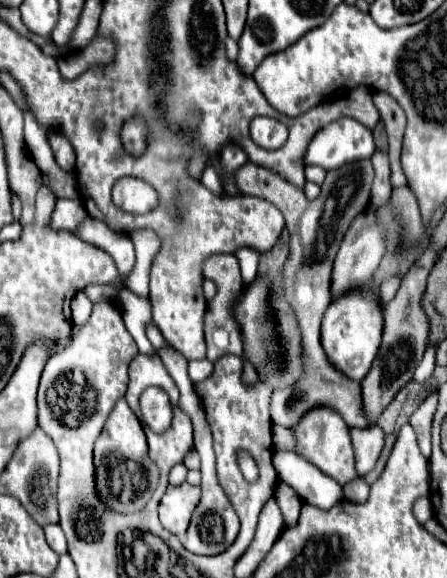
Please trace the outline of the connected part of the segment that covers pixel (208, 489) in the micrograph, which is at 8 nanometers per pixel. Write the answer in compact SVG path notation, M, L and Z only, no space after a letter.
M165 347L159 351L159 357L163 359L169 375L175 379L179 391L181 391L181 407L183 411L191 417L193 421L193 433L195 433L195 449L199 451L201 455L201 473L203 473L203 479L201 479L201 489L203 489L203 495L201 495L201 503L197 505L195 513L193 513L193 519L191 519L191 525L189 525L189 531L187 531L187 541L185 541L185 547L191 551L191 553L197 553L197 555L219 555L223 553L237 537L239 533L239 517L231 505L231 501L227 499L225 491L221 489L219 481L217 481L217 473L215 473L215 453L213 453L213 445L211 445L211 429L207 425L207 419L205 419L205 413L203 413L203 405L199 401L199 397L195 397L195 391L193 391L193 381L189 379L187 375L187 359L183 355L179 355L173 347Z

